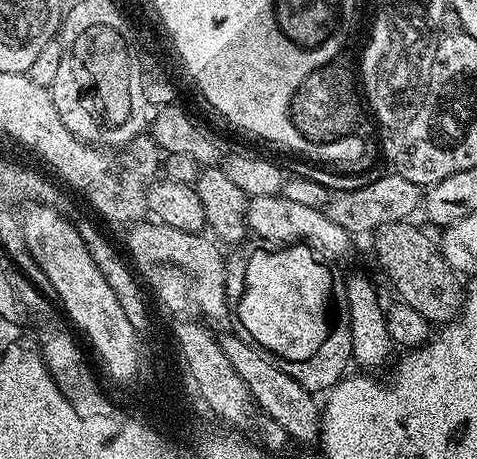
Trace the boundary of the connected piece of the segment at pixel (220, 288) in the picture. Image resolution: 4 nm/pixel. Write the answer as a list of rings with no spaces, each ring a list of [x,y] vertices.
[[[160,222],[145,223],[134,223],[128,229],[129,252],[137,263],[135,268],[140,279],[153,287],[154,294],[170,308],[170,313],[206,321],[221,320],[228,312],[230,315],[230,305],[229,308],[225,305],[229,300],[225,289],[225,260],[216,248],[218,245],[205,234],[175,230],[175,226]]]

